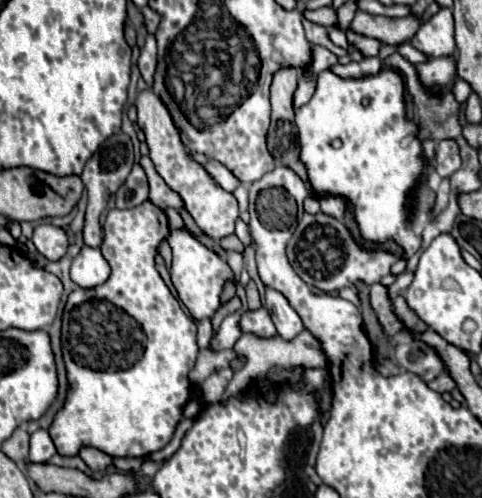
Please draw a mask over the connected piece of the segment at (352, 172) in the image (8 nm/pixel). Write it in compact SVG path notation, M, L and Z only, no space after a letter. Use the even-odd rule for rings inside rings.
M384 68L374 76L366 76L362 80L344 80L330 70L318 74L316 92L308 104L296 110L296 126L300 130L300 156L310 172L310 184L314 190L324 194L344 196L356 214L356 222L366 240L386 242L394 240L402 246L404 256L410 258L420 248L420 234L416 234L410 226L406 226L408 210L406 200L416 186L416 182L424 182L432 170L420 158L420 140L416 138L416 126L404 118L404 84L396 70ZM362 98L368 98L370 104L362 106Z

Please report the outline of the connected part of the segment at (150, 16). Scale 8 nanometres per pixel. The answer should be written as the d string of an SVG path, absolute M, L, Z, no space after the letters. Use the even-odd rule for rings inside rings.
M146 6L146 8L142 10L142 14L144 14L144 24L146 24L146 28L148 28L148 34L154 34L156 28L158 28L160 16L158 16L150 6Z

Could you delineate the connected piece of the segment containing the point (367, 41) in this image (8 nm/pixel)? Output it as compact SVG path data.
M346 30L346 36L350 44L354 44L364 56L378 56L378 50L380 50L380 42L374 40L374 38L364 38L352 30Z

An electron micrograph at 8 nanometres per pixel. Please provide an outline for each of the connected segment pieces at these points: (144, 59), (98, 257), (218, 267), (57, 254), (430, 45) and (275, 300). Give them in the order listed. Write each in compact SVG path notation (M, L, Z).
M154 36L146 38L146 46L142 48L142 54L138 58L138 68L140 68L140 74L146 80L146 84L152 86L152 78L156 72L156 40L154 40Z
M82 246L80 254L72 260L70 276L80 288L94 288L108 280L110 264L104 260L100 248Z
M172 230L168 234L168 242L172 246L172 284L178 292L178 298L186 304L194 318L212 318L220 306L220 294L226 282L234 282L234 272L224 258L216 252L200 244L192 234L186 230Z
M40 224L34 228L34 236L32 236L34 246L38 248L38 252L42 256L46 256L48 260L58 260L68 252L68 234L64 228L52 226L52 224Z
M440 8L438 14L434 14L428 22L420 26L410 44L428 58L452 54L456 48L452 12L448 8Z
M266 286L264 306L268 308L272 322L282 338L292 340L304 330L304 322L300 320L300 316L296 316L296 310L290 306L290 302L286 300L286 296L282 292Z

